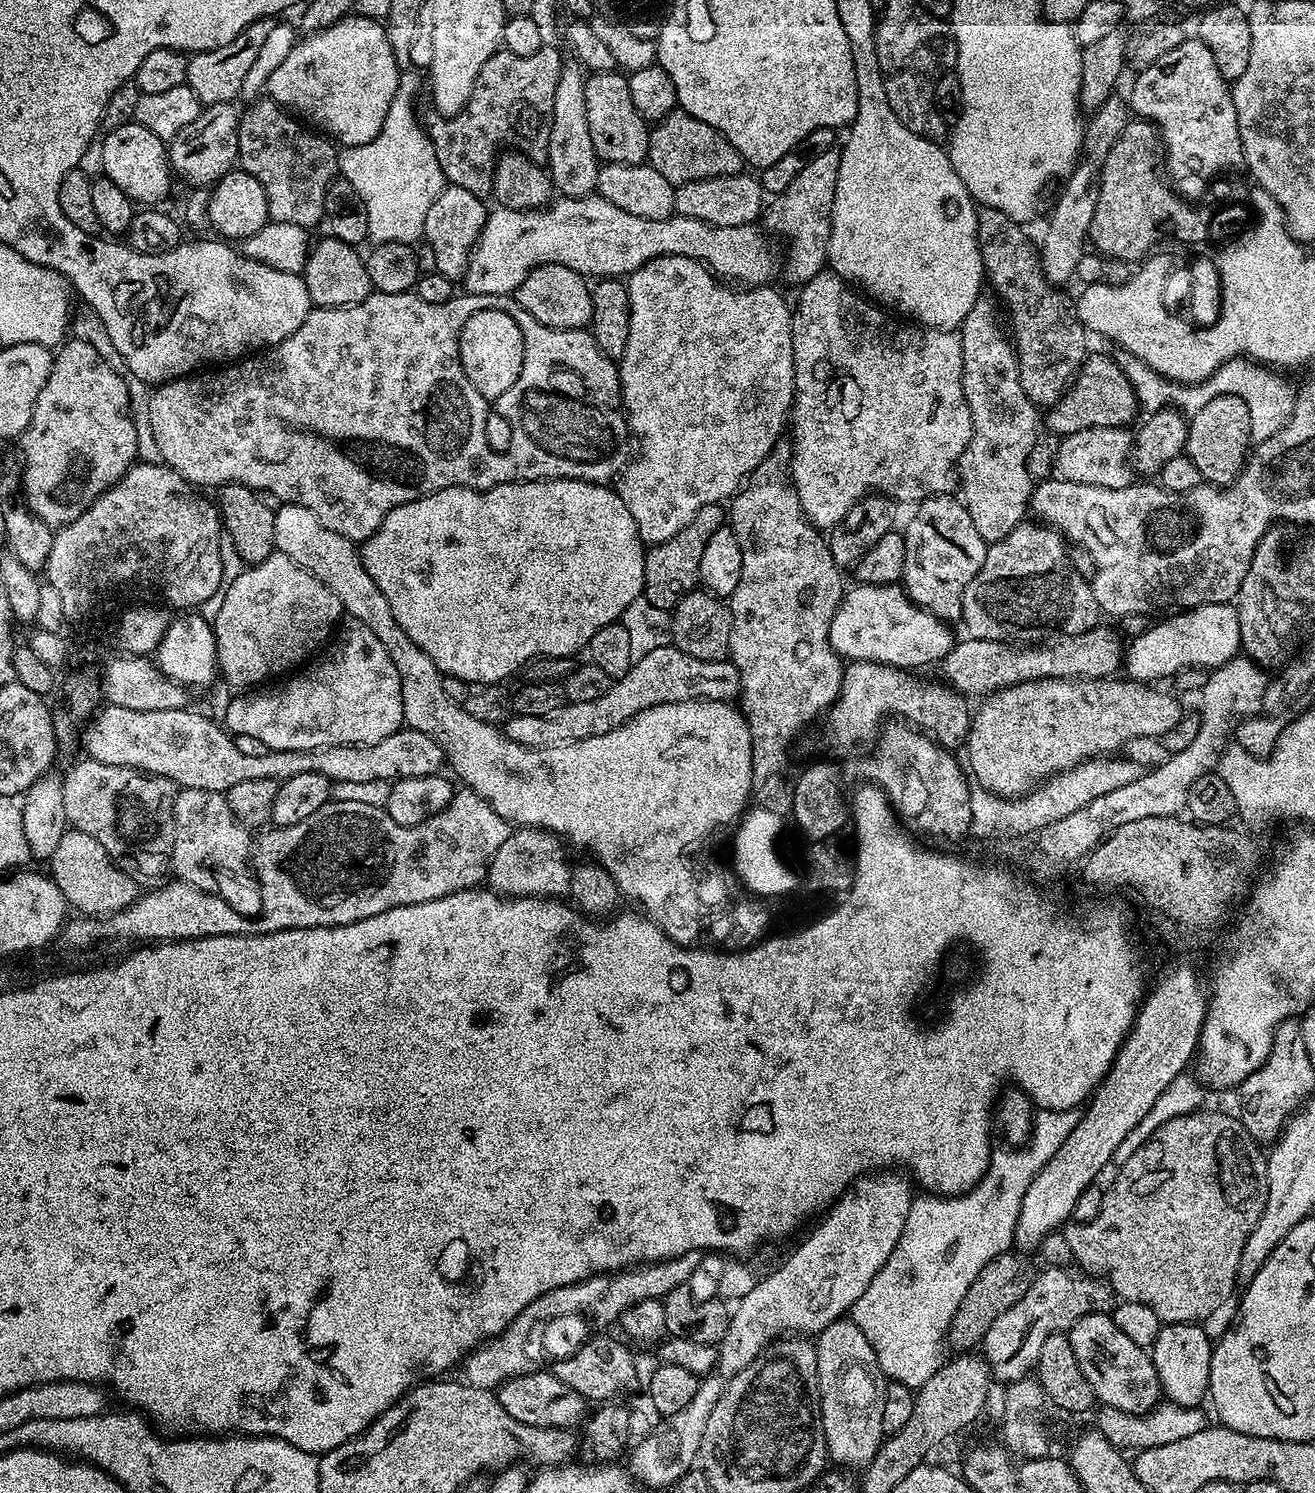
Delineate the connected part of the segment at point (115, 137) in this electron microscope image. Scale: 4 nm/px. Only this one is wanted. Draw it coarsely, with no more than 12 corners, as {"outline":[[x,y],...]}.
{"outline":[[135,122],[99,141],[103,175],[133,205],[167,198],[165,140]]}

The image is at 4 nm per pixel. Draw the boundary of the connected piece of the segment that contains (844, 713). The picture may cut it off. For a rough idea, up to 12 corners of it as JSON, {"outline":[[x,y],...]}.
{"outline":[[844,664],[836,724],[905,716],[943,748],[968,738],[966,696],[911,671]]}

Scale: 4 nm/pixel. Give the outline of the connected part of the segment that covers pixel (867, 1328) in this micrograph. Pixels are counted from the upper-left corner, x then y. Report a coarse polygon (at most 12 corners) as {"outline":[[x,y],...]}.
{"outline":[[1037,1111],[960,1196],[920,1194],[850,1319],[915,1390],[1026,1186],[1077,1121]]}

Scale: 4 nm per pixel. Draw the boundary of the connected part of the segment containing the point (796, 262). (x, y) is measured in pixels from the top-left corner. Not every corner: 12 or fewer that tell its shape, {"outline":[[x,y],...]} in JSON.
{"outline":[[841,149],[818,152],[762,213],[788,280],[828,263]]}

